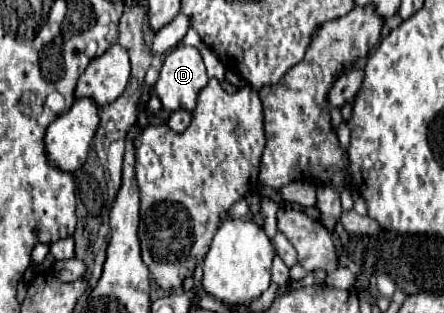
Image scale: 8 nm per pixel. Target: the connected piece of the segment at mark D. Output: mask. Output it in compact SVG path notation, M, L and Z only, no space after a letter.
M177 45L163 59L155 93L167 111L193 111L197 93L207 85L207 81L209 79L199 49Z

